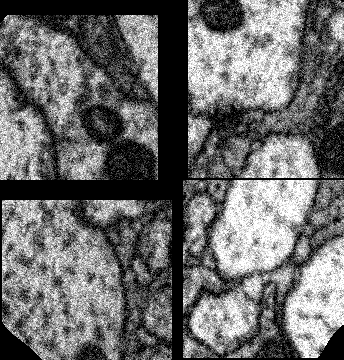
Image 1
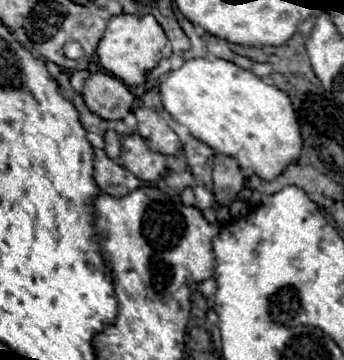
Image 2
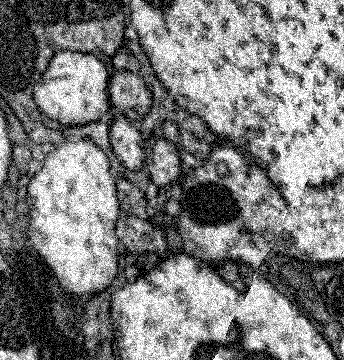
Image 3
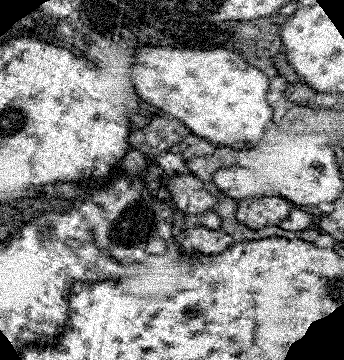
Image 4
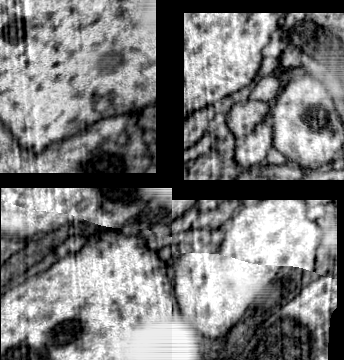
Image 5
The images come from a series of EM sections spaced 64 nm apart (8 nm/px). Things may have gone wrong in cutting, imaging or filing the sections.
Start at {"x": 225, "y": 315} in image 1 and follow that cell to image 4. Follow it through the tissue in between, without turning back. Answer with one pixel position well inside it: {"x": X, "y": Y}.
{"x": 302, "y": 169}

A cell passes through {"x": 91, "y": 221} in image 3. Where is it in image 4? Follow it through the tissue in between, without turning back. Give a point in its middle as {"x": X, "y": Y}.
{"x": 213, "y": 95}

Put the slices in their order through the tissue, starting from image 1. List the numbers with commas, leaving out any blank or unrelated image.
1, 2, 3, 4, 5

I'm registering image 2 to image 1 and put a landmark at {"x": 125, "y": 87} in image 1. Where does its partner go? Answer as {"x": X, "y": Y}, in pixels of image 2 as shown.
{"x": 200, "y": 297}

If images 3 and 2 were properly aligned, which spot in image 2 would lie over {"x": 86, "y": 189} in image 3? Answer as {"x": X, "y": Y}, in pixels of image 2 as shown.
{"x": 210, "y": 109}

